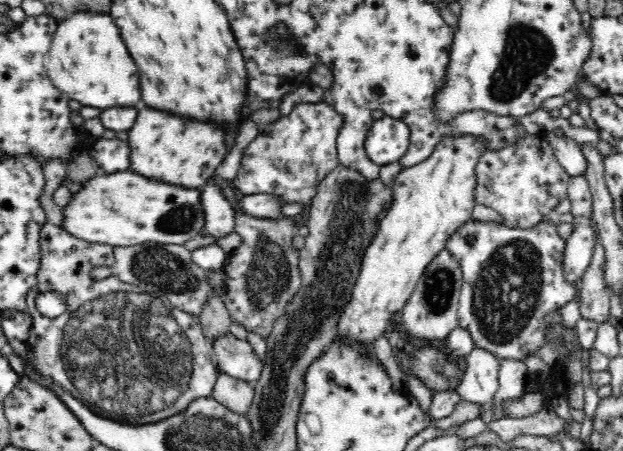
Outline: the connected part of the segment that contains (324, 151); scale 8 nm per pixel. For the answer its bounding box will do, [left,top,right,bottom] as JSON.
[233,101,341,204]

